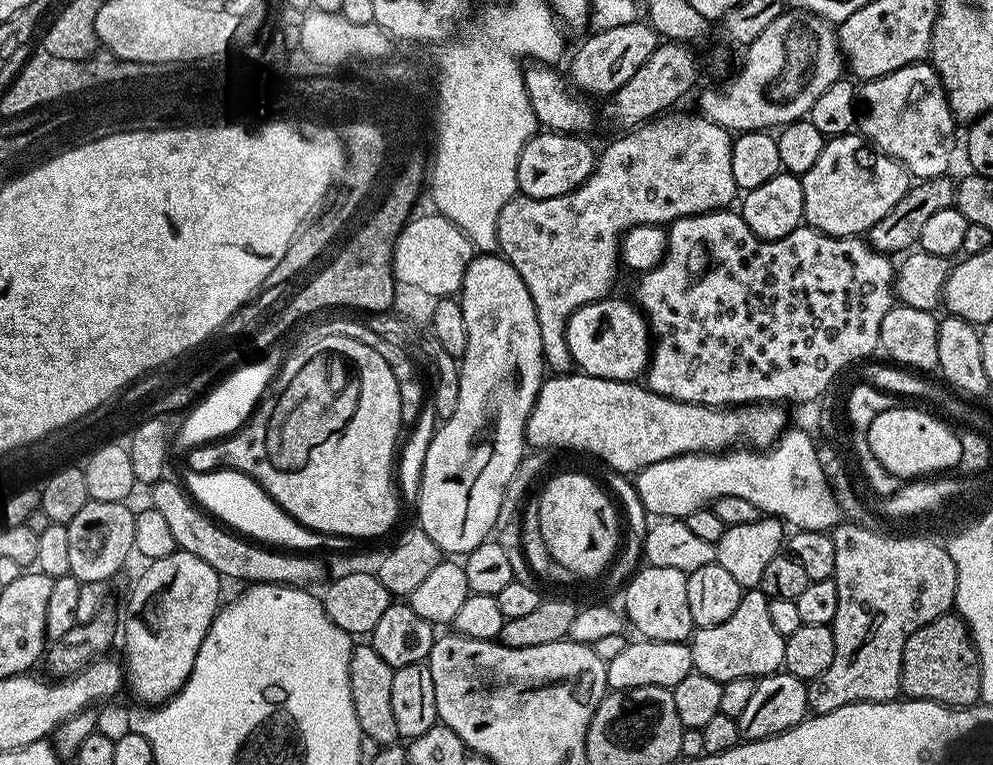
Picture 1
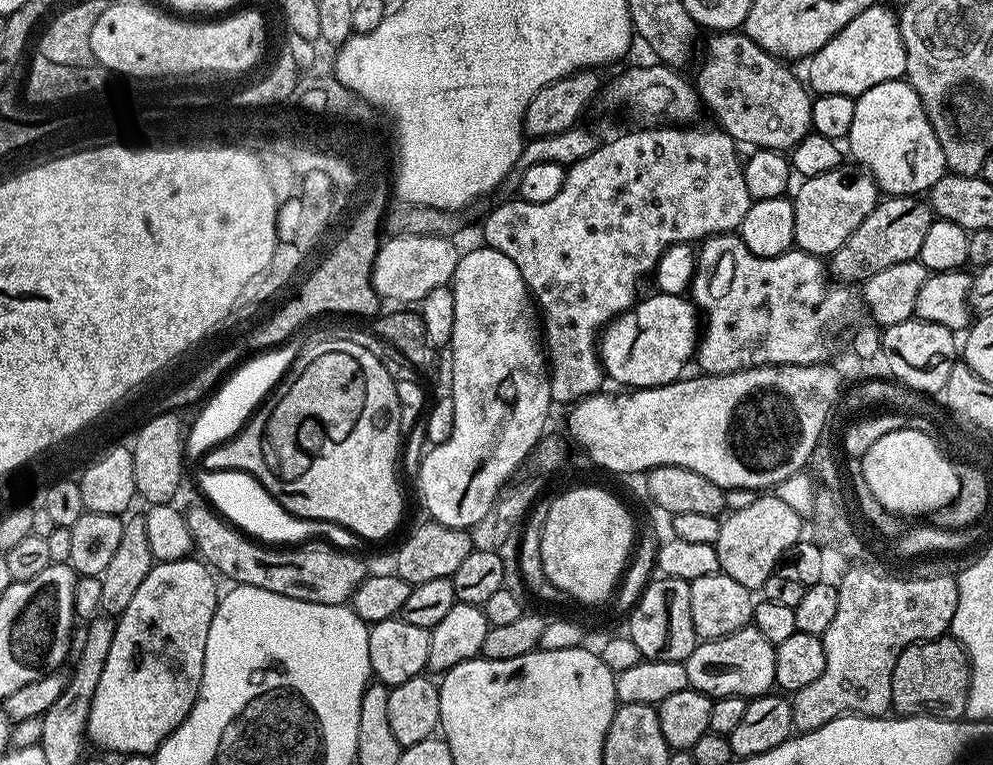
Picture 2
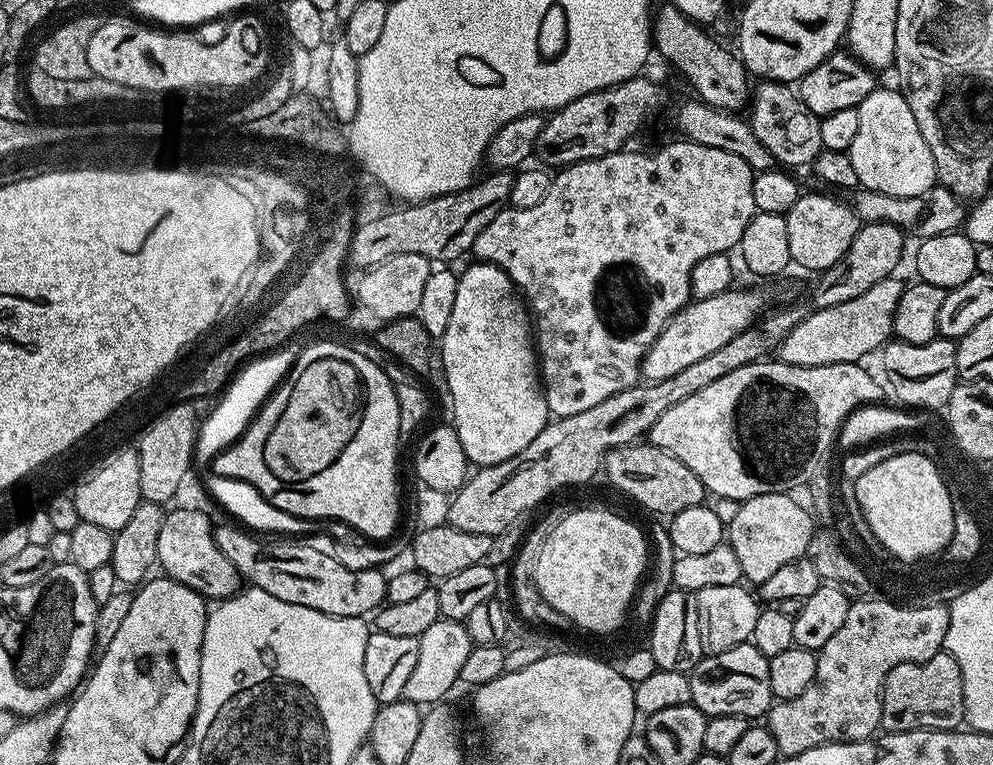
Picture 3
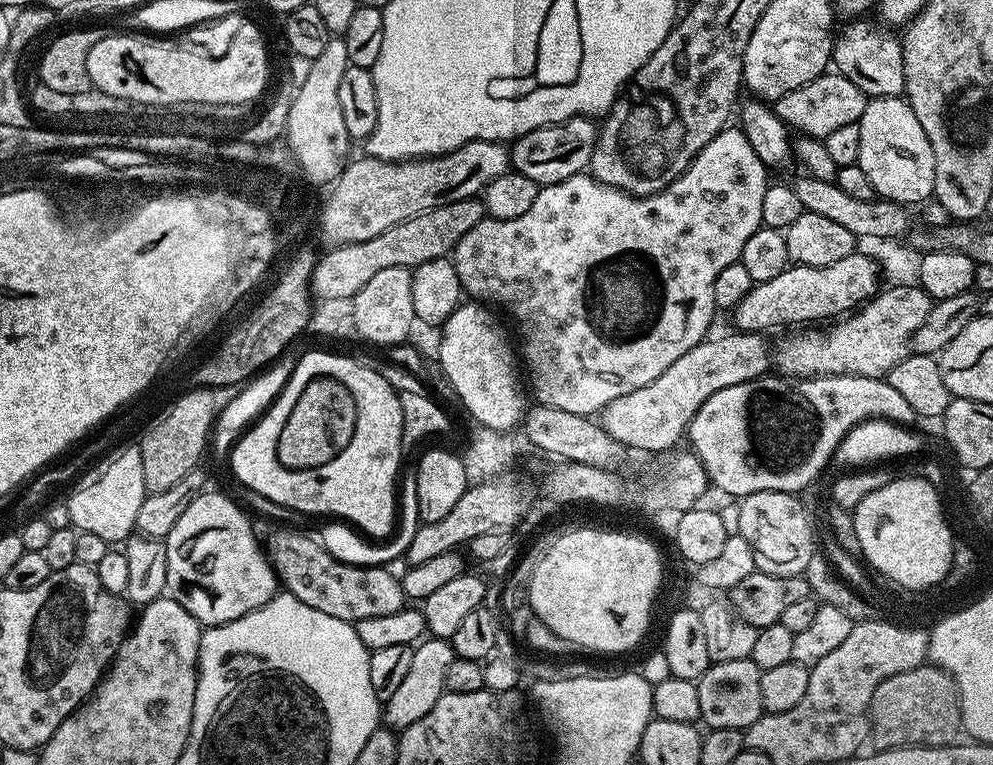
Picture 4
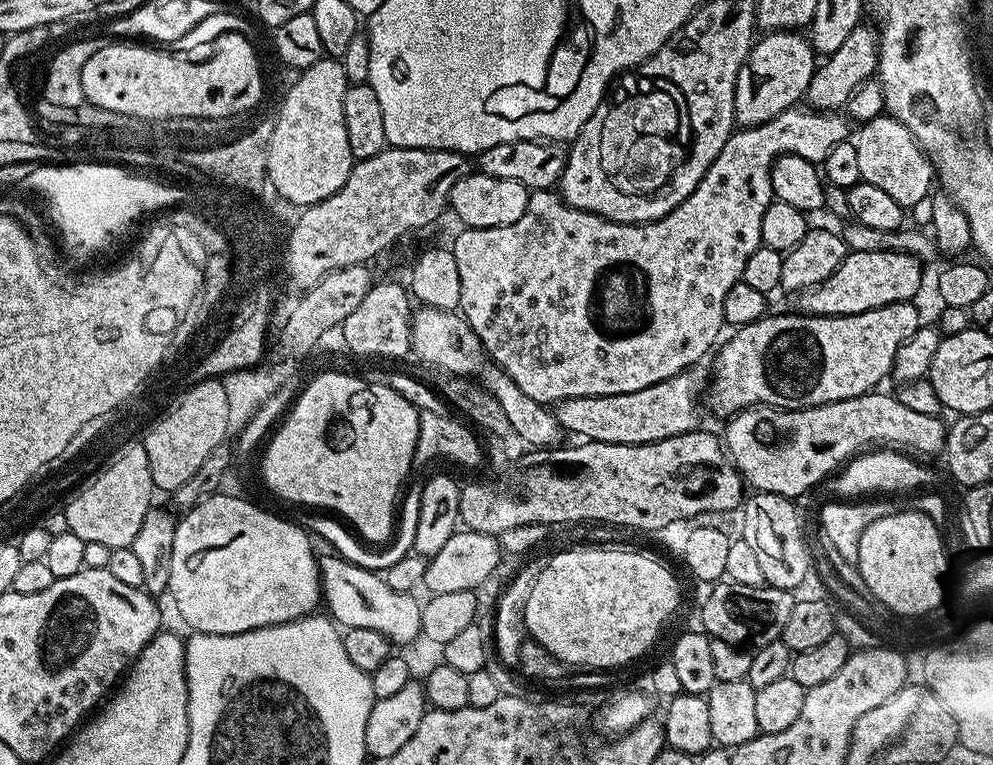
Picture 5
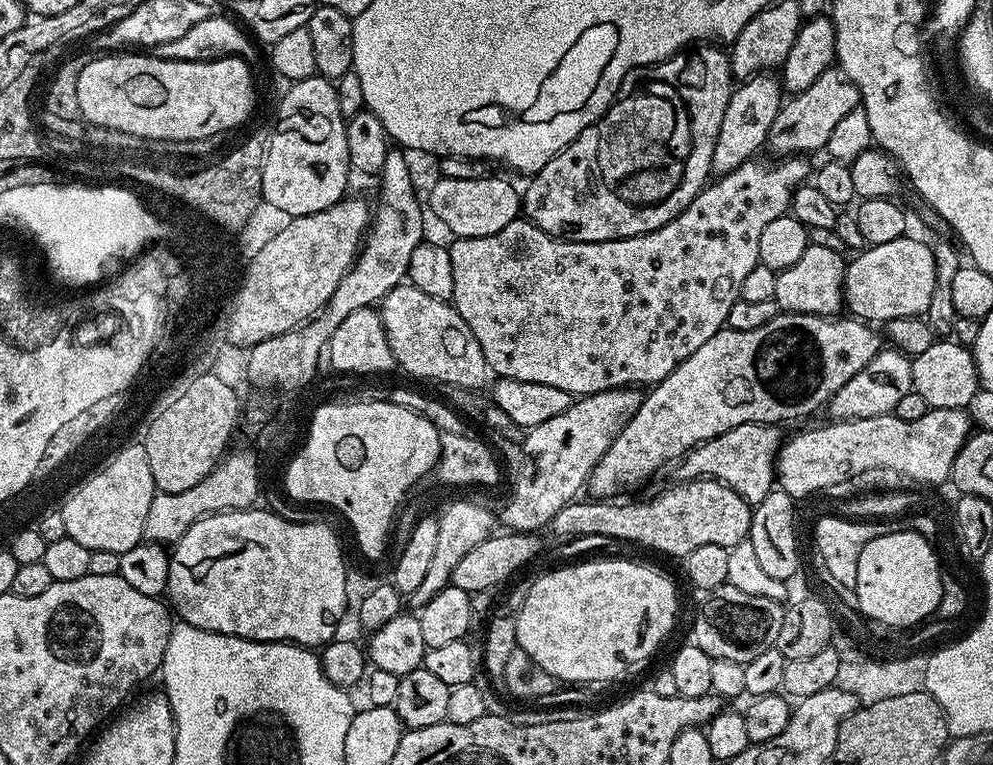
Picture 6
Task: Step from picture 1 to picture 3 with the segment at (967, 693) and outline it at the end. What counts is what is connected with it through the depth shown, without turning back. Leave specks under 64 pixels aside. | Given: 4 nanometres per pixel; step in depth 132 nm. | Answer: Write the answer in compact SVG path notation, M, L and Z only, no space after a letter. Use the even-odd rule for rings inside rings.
M941 650L926 662L902 662L886 674L880 719L885 733L950 732L964 723L962 670L948 651Z

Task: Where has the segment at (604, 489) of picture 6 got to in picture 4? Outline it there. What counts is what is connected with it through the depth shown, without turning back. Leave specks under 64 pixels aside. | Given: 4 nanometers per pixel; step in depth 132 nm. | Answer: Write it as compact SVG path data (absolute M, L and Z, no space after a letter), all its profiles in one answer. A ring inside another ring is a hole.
M919 283L902 286L891 285L876 293L867 304L855 309L847 318L835 321L825 332L816 330L796 330L785 340L774 344L770 360L775 371L782 376L791 376L797 380L808 380L811 376L865 376L866 378L884 378L898 362L902 362L913 351L912 339L926 322L933 306L933 299L920 287Z

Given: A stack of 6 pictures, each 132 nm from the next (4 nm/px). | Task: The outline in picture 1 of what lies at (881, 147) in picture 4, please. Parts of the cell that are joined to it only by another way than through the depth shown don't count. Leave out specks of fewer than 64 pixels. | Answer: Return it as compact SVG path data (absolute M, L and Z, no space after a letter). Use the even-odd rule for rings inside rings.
M931 63L902 66L902 70L867 81L859 89L858 96L862 101L858 112L859 131L879 151L899 160L909 177L929 180L949 171L958 121L950 110L940 76Z

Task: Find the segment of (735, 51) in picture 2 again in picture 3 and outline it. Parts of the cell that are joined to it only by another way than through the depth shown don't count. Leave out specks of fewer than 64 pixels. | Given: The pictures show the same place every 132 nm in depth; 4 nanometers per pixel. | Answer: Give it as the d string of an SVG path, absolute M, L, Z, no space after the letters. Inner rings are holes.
M759 81L757 85L753 87L748 106L748 121L754 134L766 146L766 150L770 151L775 163L794 170L801 164L810 166L824 149L821 119L805 106L791 85L783 81Z

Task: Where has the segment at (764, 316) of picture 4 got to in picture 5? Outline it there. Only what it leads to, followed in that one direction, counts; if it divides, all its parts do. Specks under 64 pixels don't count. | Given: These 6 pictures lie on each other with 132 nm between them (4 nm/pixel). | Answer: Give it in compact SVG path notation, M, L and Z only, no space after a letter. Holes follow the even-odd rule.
M849 251L848 256L816 288L809 288L795 297L795 307L805 316L845 316L862 314L882 306L911 301L920 288L922 264L910 253Z

